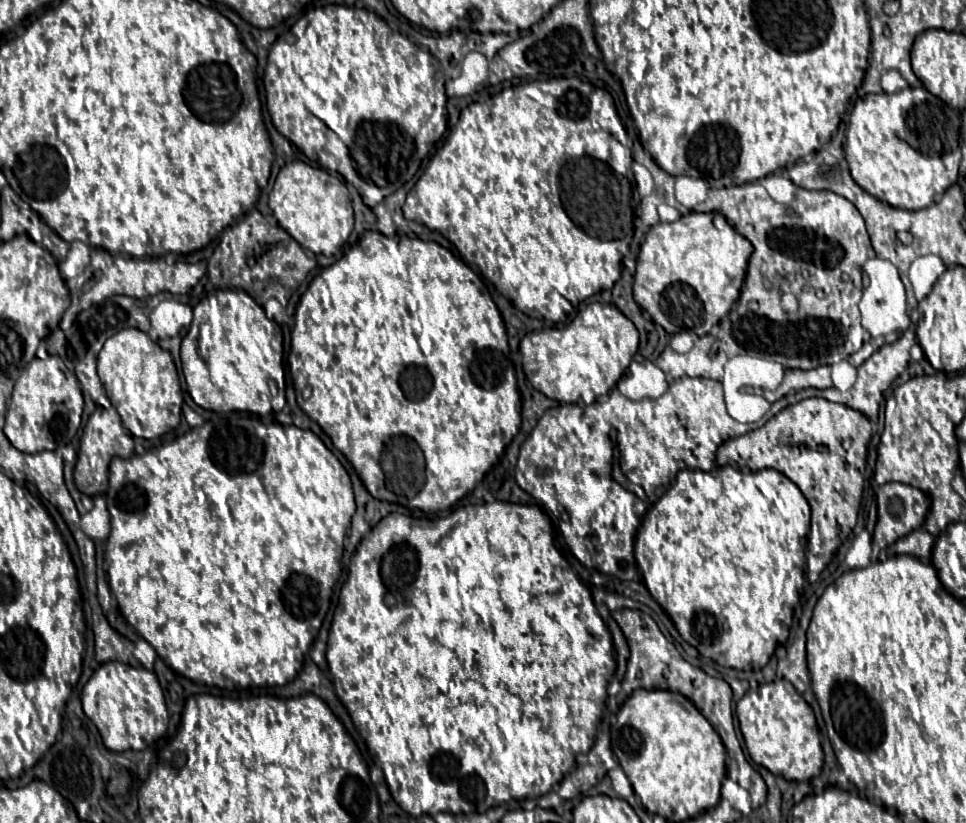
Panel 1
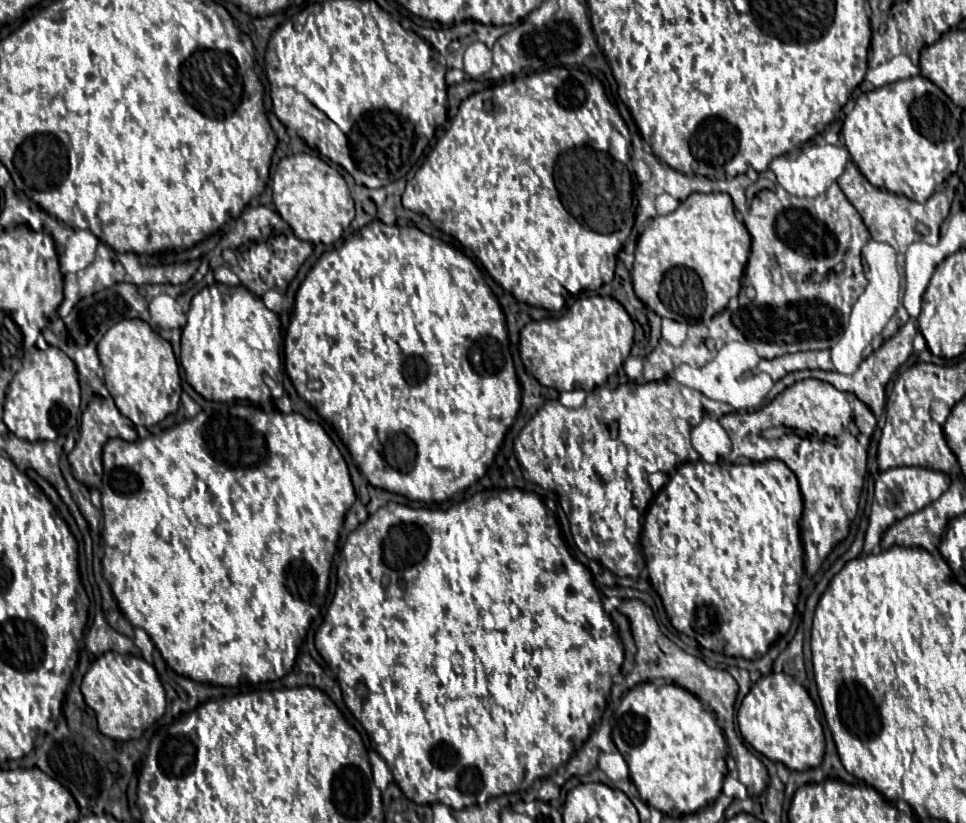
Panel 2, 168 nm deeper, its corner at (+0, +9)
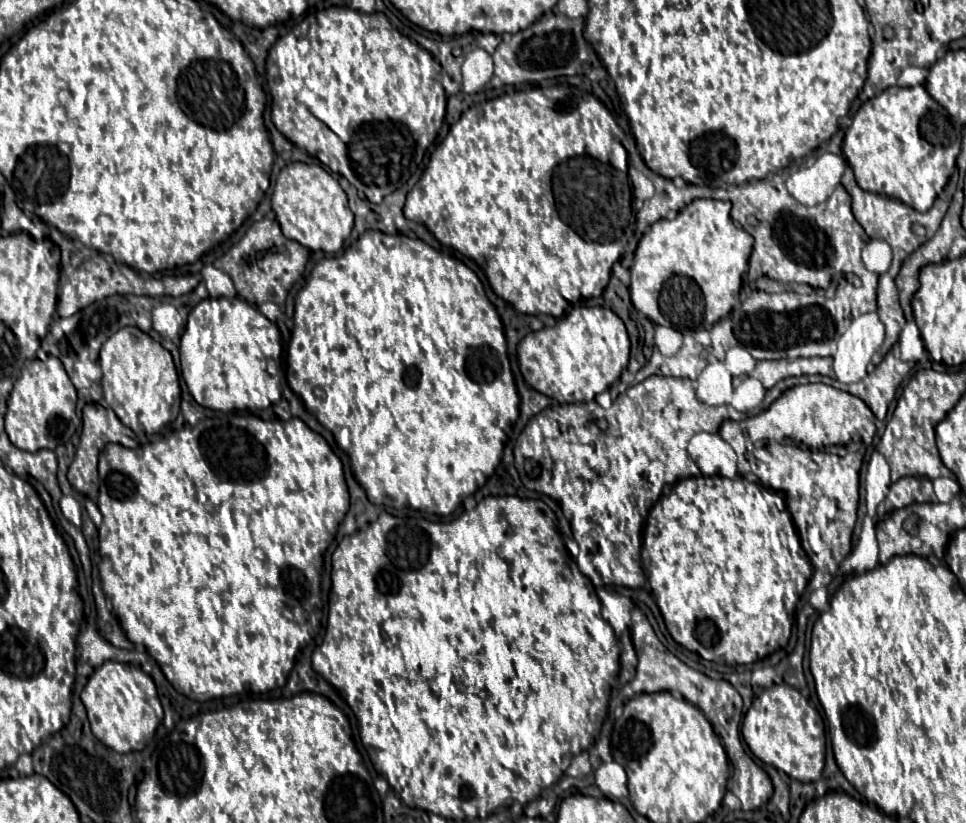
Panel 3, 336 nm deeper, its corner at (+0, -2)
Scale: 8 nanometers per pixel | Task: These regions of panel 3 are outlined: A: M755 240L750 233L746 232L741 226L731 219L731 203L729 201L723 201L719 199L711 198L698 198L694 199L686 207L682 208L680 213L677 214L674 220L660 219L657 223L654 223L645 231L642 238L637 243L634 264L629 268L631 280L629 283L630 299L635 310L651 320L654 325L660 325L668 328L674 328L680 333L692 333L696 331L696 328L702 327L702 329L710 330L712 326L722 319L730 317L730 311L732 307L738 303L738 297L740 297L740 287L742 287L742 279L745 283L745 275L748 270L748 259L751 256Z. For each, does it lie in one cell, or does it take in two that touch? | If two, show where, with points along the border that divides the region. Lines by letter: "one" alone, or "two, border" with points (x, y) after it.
A: one

